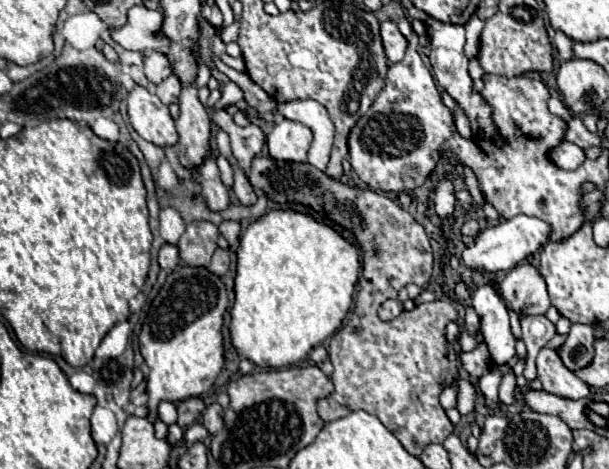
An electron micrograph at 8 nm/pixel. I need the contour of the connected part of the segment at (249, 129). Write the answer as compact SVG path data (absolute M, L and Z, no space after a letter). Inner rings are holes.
M210 108L212 112L212 120L216 120L216 124L228 132L230 136L230 144L232 144L232 154L234 158L238 160L238 164L246 170L250 170L250 162L252 158L262 150L264 142L266 142L266 136L264 132L260 132L258 126L254 124L248 124L244 128L236 126L232 116L228 112L216 112L218 108Z

